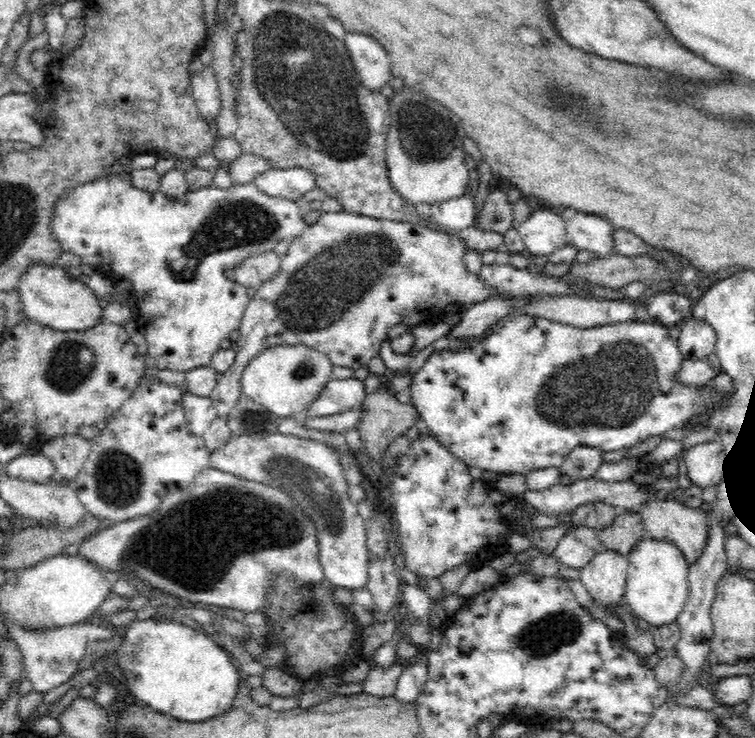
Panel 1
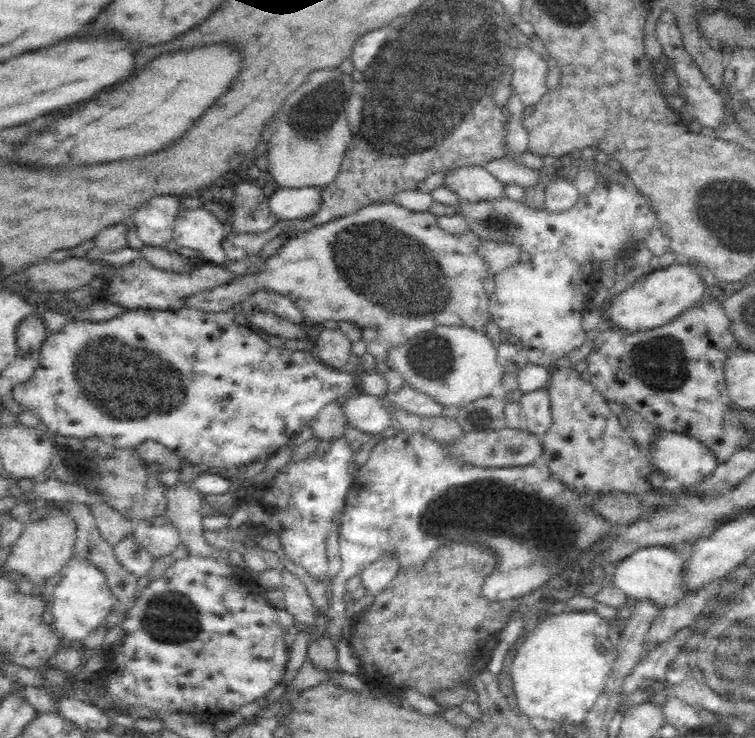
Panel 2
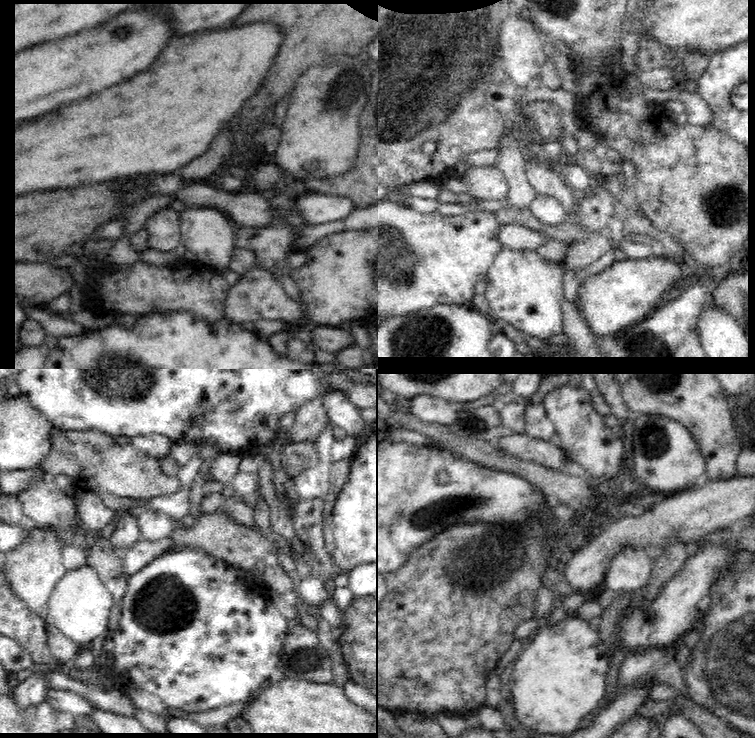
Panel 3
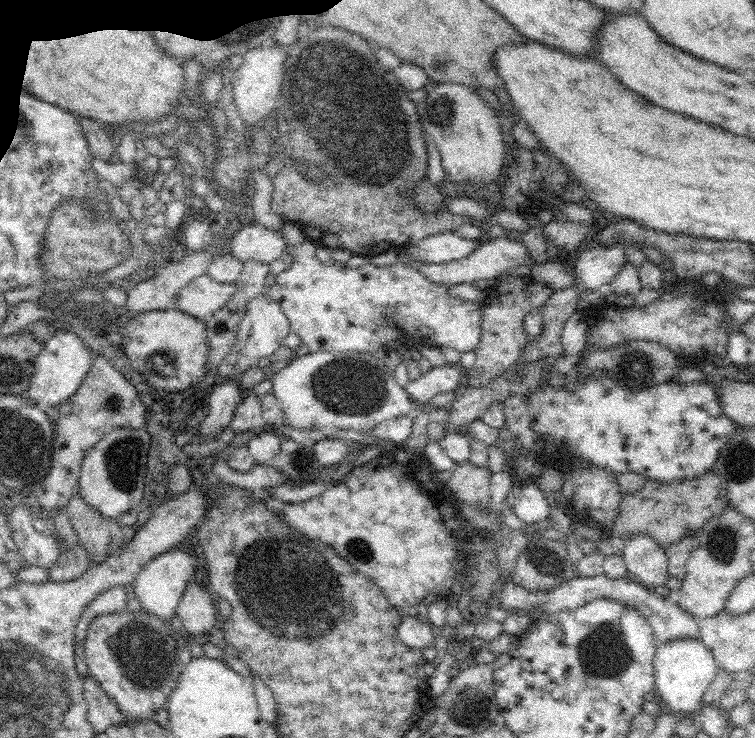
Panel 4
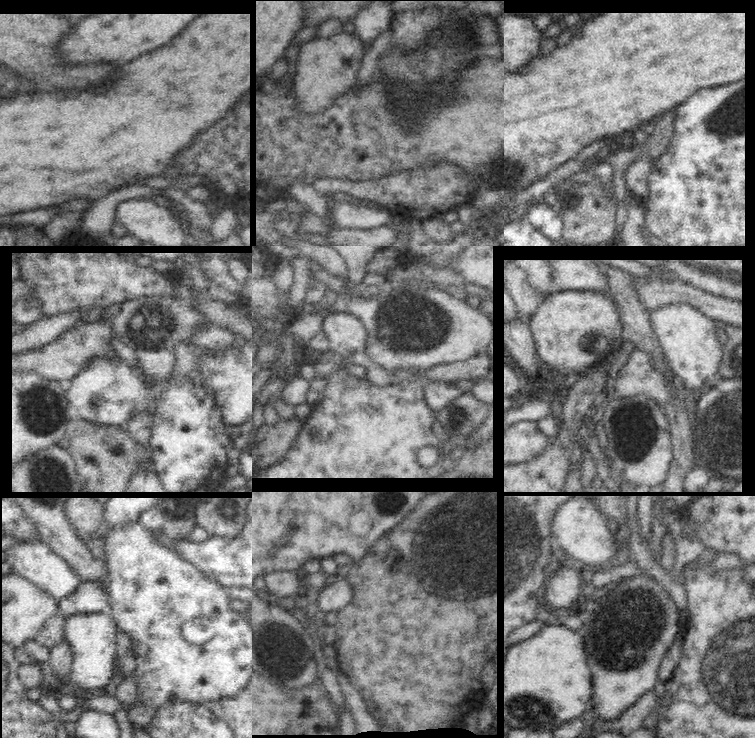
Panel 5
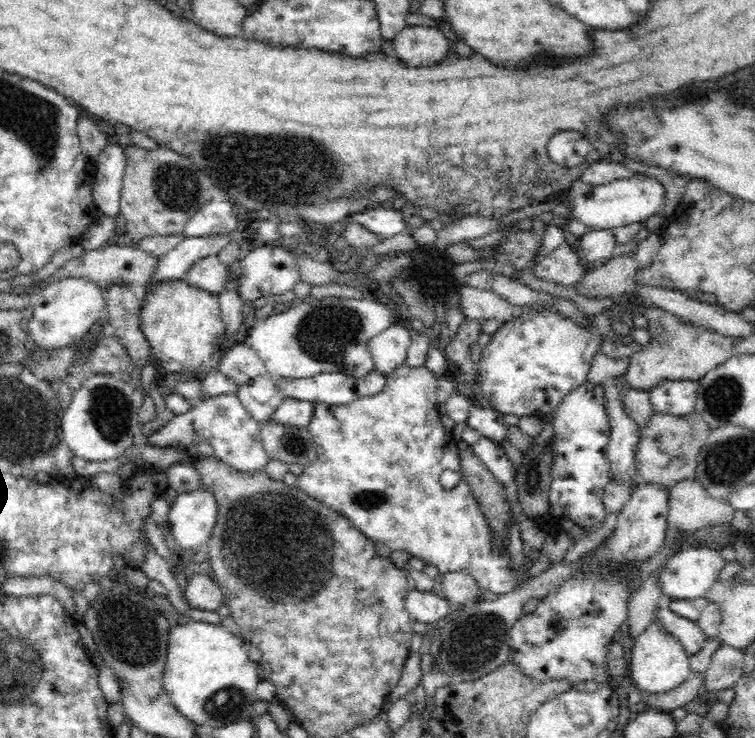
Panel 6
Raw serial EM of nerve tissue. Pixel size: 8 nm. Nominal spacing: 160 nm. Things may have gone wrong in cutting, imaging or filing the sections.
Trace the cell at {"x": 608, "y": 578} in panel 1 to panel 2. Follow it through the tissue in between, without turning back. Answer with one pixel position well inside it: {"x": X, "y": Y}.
{"x": 129, "y": 555}

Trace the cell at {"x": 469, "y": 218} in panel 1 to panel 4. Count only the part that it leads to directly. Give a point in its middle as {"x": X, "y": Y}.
{"x": 444, "y": 248}

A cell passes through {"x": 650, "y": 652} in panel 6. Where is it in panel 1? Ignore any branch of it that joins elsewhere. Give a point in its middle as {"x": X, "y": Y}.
{"x": 656, "y": 577}

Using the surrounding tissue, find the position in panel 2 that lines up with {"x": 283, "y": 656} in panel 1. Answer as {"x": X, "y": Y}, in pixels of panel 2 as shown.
{"x": 456, "y": 651}

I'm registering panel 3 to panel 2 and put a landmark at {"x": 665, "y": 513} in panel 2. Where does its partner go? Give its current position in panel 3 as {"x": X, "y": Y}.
{"x": 665, "y": 517}

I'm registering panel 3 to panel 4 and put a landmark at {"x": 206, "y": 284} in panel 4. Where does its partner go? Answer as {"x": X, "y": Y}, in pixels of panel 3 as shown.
{"x": 563, "y": 234}

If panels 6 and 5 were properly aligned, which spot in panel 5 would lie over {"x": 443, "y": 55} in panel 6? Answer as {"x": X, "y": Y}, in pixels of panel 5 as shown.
{"x": 315, "y": 56}

